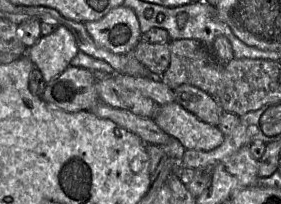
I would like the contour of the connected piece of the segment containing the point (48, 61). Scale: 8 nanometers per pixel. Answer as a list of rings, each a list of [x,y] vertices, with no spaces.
[[[62,25],[51,34],[41,36],[33,46],[27,48],[27,56],[41,72],[46,83],[64,72],[78,52],[74,35]]]

